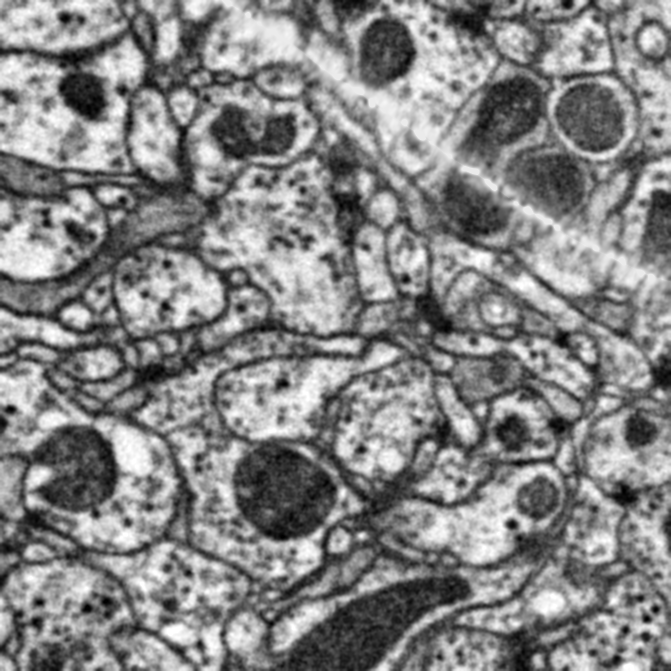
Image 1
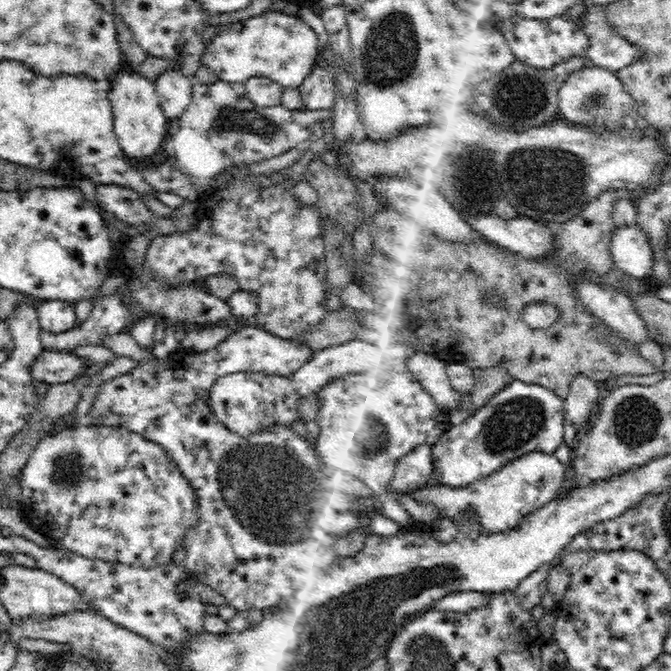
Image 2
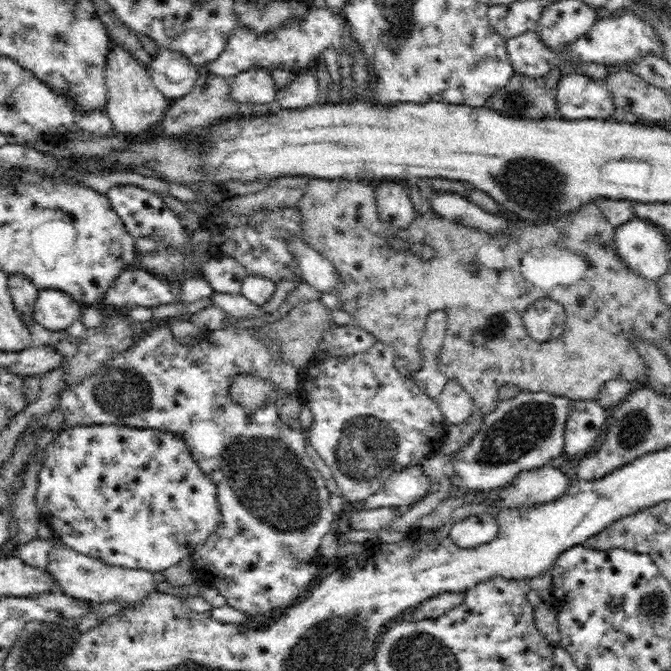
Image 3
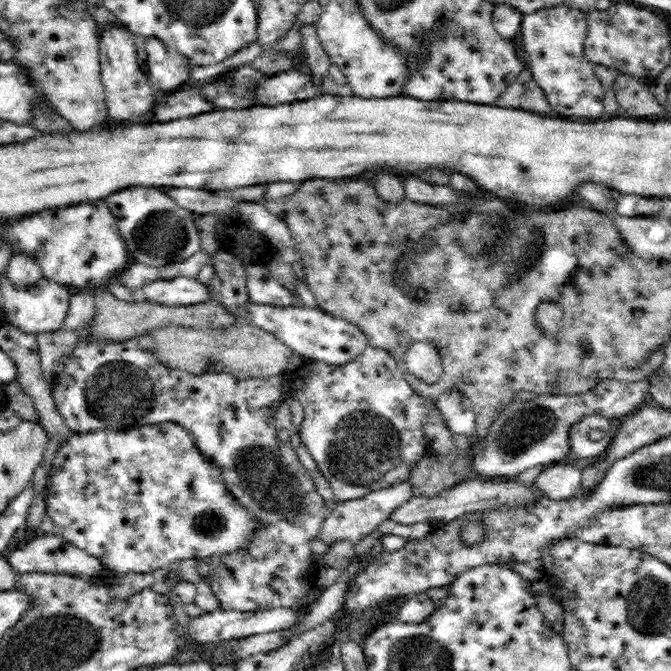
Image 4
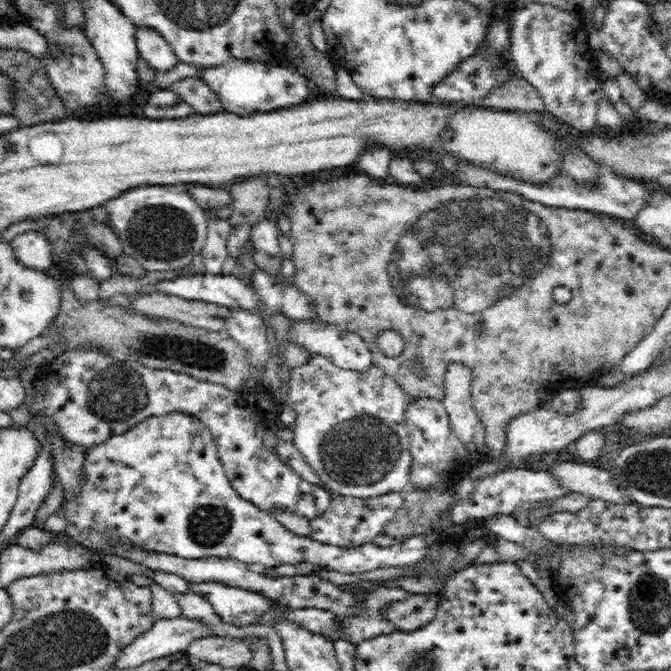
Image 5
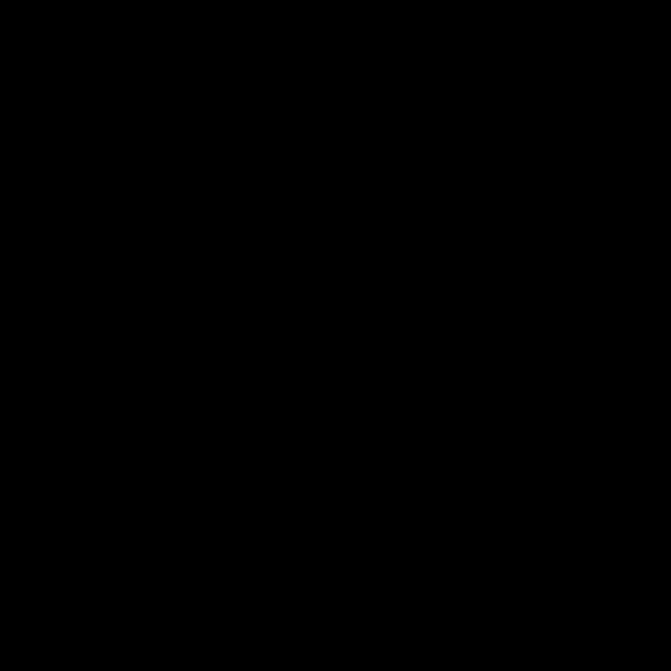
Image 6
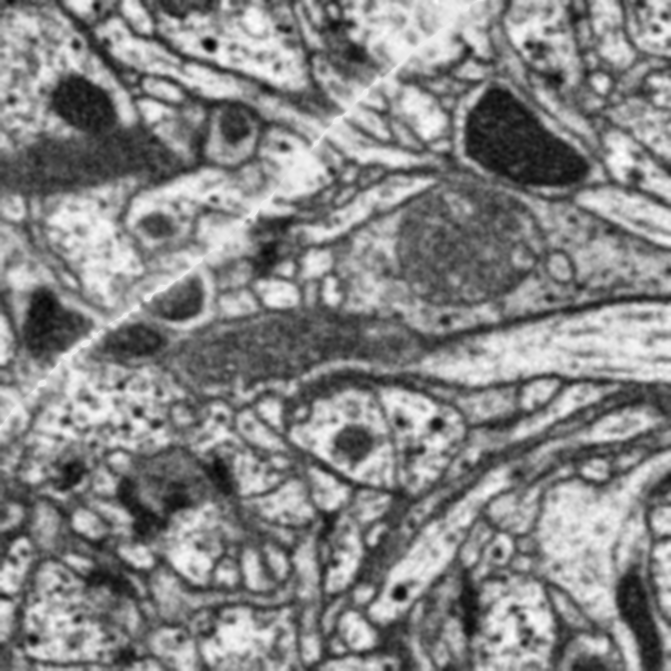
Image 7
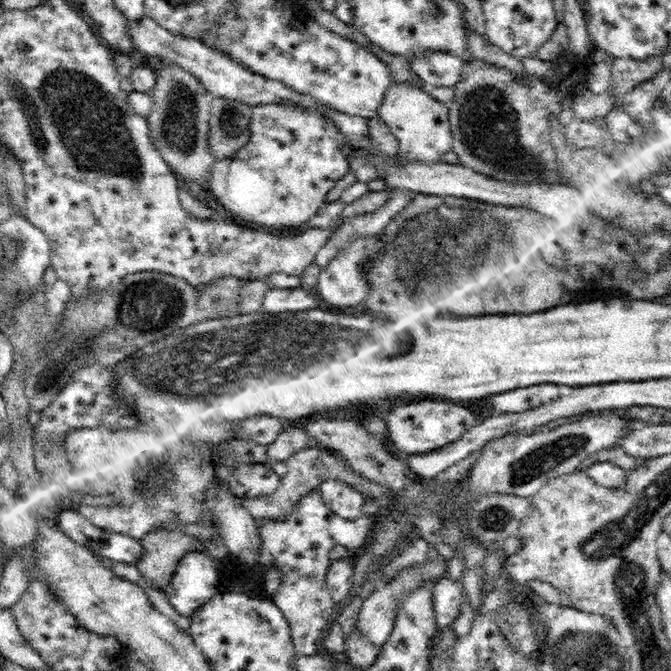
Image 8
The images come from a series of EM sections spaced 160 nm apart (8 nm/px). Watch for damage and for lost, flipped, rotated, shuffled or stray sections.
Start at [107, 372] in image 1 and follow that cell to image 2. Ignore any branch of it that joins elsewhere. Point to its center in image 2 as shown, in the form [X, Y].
[55, 368]

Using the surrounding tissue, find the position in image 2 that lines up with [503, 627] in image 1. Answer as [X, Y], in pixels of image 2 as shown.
[499, 615]

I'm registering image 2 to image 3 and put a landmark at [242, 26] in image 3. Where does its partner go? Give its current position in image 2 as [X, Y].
[239, 34]

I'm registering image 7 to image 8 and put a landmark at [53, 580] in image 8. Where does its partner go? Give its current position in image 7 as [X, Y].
[50, 580]

